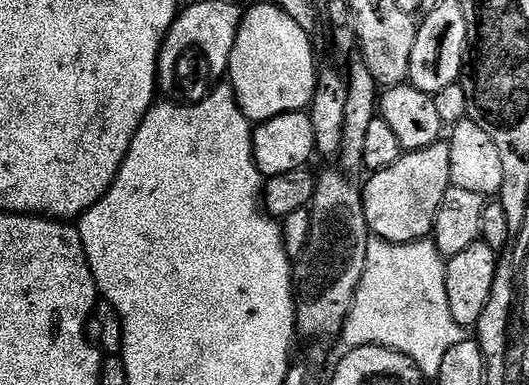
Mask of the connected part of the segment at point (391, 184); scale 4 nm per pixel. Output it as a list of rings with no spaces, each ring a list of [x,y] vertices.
[[[439,140],[426,149],[407,151],[396,164],[370,178],[363,185],[362,203],[371,233],[390,243],[423,241],[433,233],[444,193],[452,185],[450,145]]]

